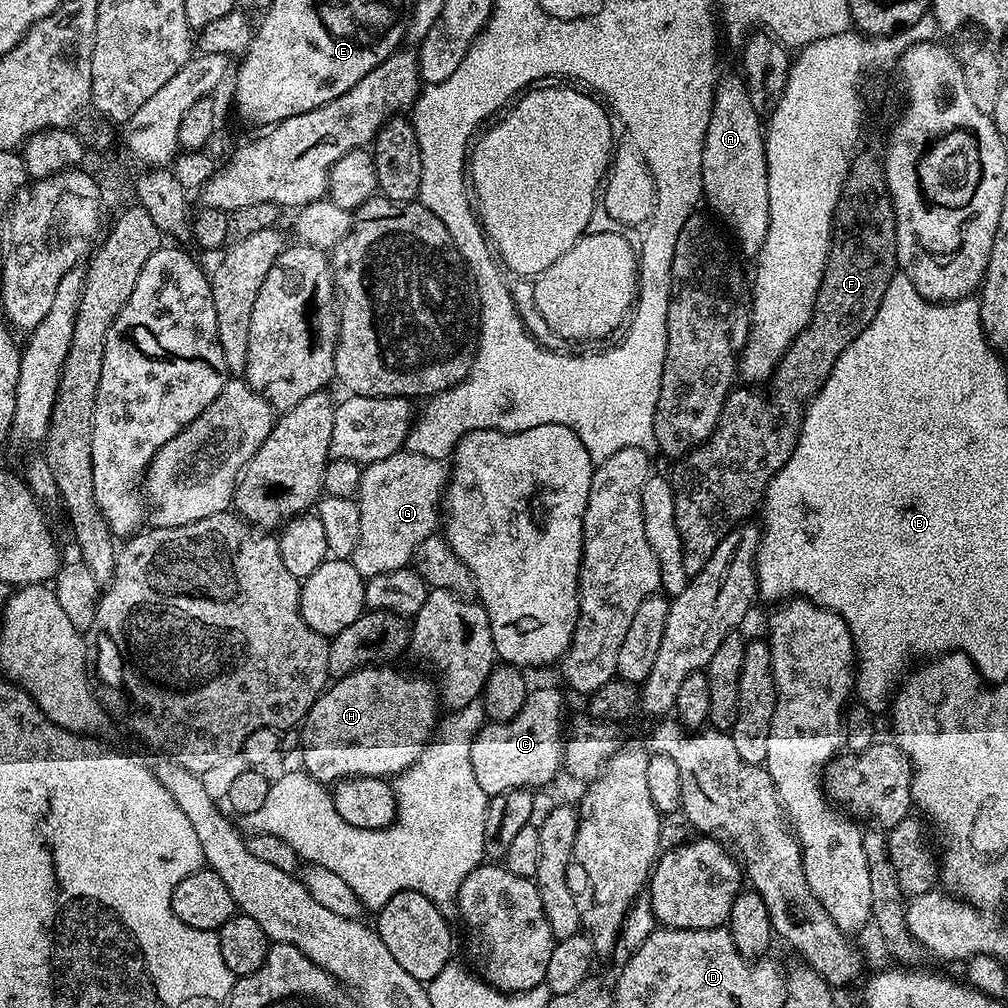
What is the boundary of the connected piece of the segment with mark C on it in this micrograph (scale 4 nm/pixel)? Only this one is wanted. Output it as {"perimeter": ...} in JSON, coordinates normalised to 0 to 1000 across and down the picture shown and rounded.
{"perimeter":[[[536,683],[525,686],[524,694],[516,707],[502,718],[491,716],[481,717],[476,727],[470,731],[468,736],[468,755],[470,756],[470,770],[474,772],[474,780],[485,792],[523,782],[533,784],[539,778],[544,778],[552,769],[557,769],[560,760],[561,731],[556,731],[556,713],[560,710],[560,690],[552,683]]]}

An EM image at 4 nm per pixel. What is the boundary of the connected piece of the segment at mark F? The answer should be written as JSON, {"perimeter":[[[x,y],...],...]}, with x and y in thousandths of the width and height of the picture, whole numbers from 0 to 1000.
{"perimeter":[[[850,150],[848,154],[844,156],[843,167],[846,173],[842,173],[837,176],[837,184],[833,189],[833,195],[831,196],[831,204],[827,208],[825,213],[825,236],[821,240],[821,259],[817,265],[817,271],[813,277],[813,283],[810,289],[810,299],[806,305],[806,314],[802,317],[802,324],[798,325],[786,337],[786,342],[778,349],[778,352],[772,362],[772,366],[768,371],[768,378],[770,377],[770,389],[774,394],[771,397],[761,397],[754,389],[749,389],[749,384],[746,383],[734,383],[729,387],[723,388],[722,394],[718,396],[718,406],[714,409],[714,420],[710,422],[710,426],[704,431],[704,435],[698,440],[694,440],[684,448],[682,452],[678,453],[677,459],[679,460],[675,464],[675,469],[669,472],[669,483],[671,485],[671,493],[669,494],[669,514],[671,515],[671,521],[673,522],[673,530],[677,534],[677,559],[681,562],[681,569],[684,573],[690,571],[700,562],[700,558],[704,558],[706,551],[712,546],[712,542],[718,535],[724,531],[729,524],[735,523],[736,518],[743,515],[742,512],[746,507],[755,503],[758,489],[762,487],[762,479],[769,472],[772,465],[776,461],[781,460],[782,456],[786,453],[786,447],[790,441],[790,437],[794,434],[794,423],[796,420],[796,405],[789,401],[786,397],[795,397],[795,399],[801,398],[807,391],[813,390],[817,384],[819,375],[824,373],[827,366],[830,364],[833,352],[840,350],[844,346],[845,340],[851,335],[857,327],[860,326],[864,317],[868,313],[868,310],[872,304],[877,300],[877,293],[879,292],[879,284],[883,284],[886,274],[890,273],[891,263],[889,261],[889,213],[887,212],[887,204],[885,203],[885,197],[883,196],[883,188],[879,185],[879,174],[877,172],[876,158],[871,154],[868,155],[865,151],[853,151]]]}

